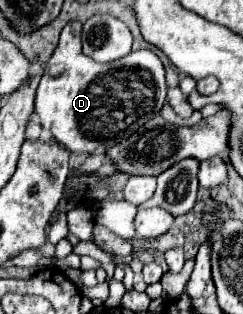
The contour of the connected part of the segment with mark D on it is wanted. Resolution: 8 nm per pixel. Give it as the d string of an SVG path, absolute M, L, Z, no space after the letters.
M80 22L64 26L54 56L46 64L36 90L36 114L40 116L42 128L48 128L62 146L70 152L90 156L126 140L156 116L156 100L160 112L166 98L166 80L160 58L150 50L130 52L112 64L98 64L86 58L80 46L80 30Z

